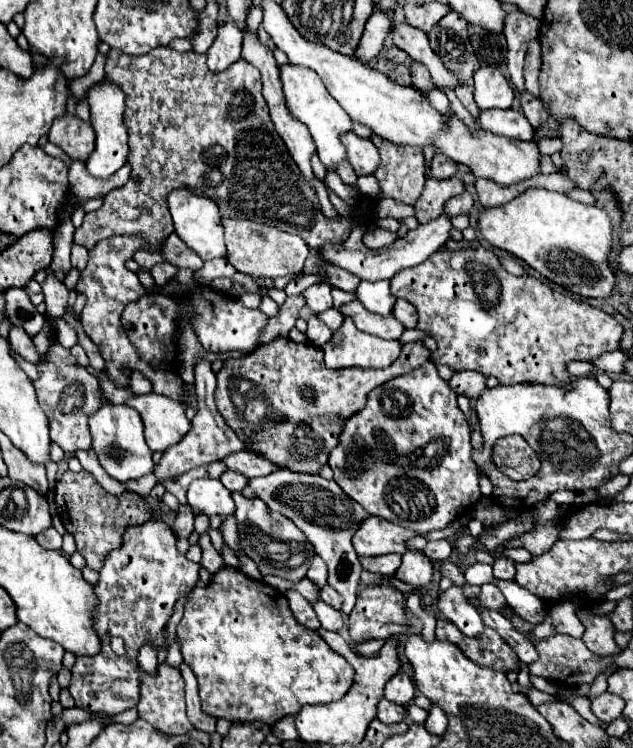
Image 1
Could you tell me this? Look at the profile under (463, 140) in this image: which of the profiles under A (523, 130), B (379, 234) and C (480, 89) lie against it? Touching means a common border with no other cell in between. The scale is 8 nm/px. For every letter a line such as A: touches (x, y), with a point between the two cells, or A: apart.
A: touches (505, 136)
B: apart
C: apart

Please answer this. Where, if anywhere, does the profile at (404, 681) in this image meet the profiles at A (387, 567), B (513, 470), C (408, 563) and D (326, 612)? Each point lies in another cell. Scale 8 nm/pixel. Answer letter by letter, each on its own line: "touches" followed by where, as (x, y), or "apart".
A: apart
B: apart
C: apart
D: apart

